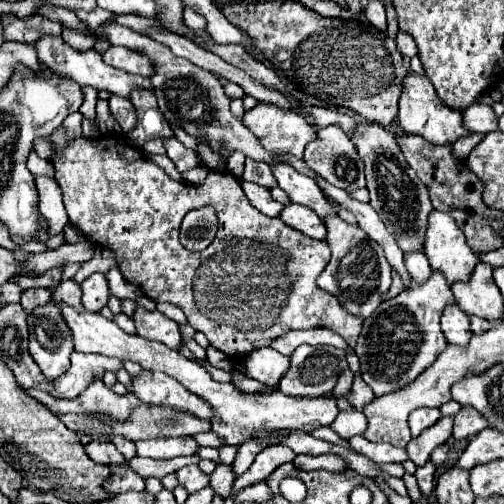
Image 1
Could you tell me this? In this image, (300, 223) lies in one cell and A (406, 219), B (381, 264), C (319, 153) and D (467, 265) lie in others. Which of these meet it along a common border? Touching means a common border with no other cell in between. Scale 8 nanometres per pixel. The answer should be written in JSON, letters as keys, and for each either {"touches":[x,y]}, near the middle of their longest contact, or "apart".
{"A":"apart","B":{"touches":[326,228]},"C":"apart","D":"apart"}

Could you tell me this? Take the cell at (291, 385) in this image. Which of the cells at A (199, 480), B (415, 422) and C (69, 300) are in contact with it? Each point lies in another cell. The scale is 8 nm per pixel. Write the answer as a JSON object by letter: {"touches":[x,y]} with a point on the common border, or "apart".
{"A":"apart","B":"apart","C":{"touches":[298,395]}}

